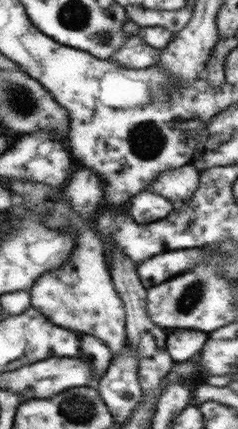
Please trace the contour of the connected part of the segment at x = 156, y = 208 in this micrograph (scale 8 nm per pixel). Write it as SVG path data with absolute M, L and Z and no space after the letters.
M147 190L132 196L129 201L130 208L127 213L137 224L154 223L174 211L173 203L167 197Z

